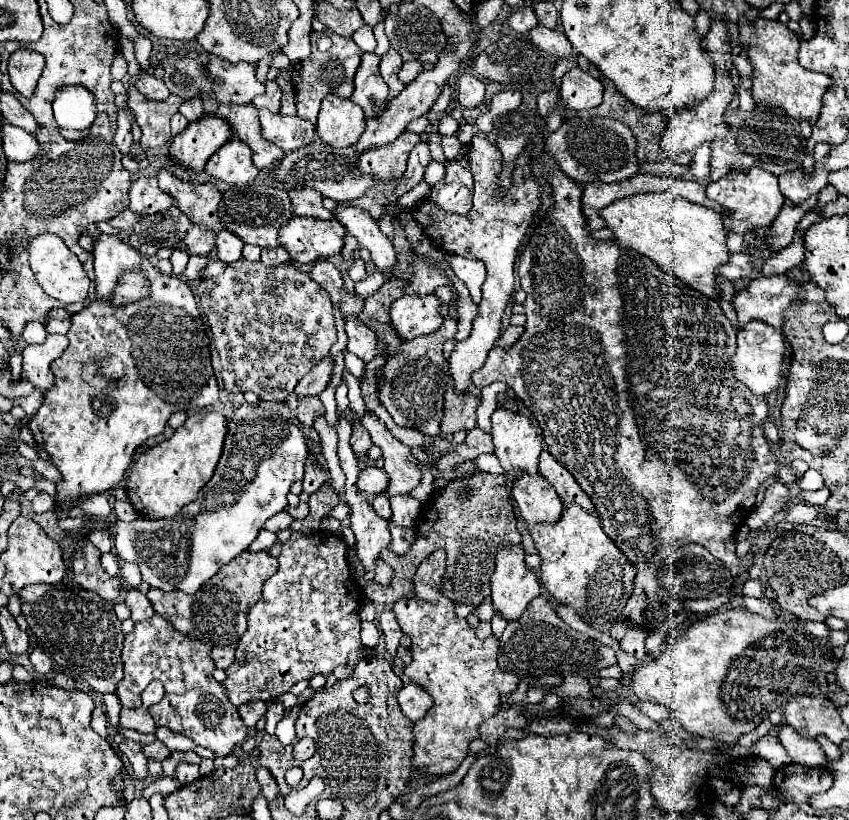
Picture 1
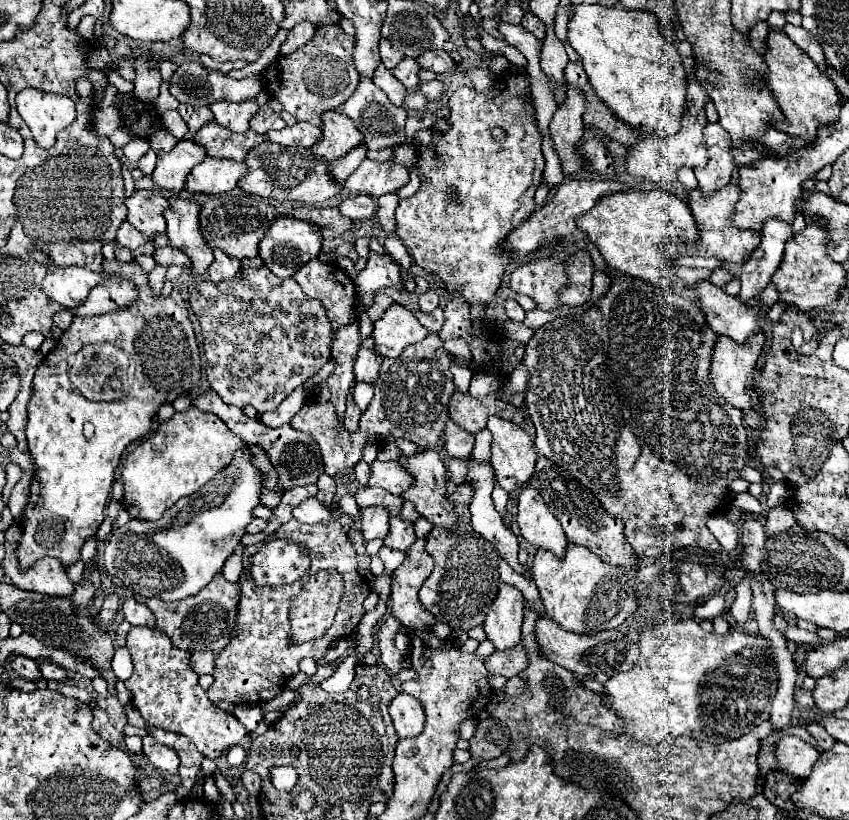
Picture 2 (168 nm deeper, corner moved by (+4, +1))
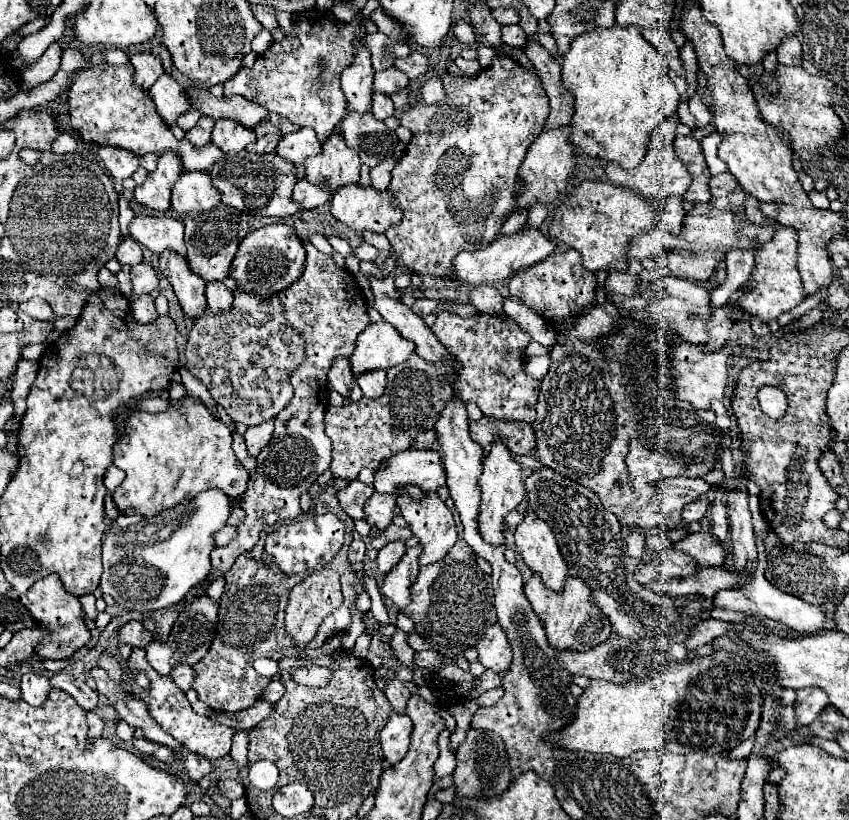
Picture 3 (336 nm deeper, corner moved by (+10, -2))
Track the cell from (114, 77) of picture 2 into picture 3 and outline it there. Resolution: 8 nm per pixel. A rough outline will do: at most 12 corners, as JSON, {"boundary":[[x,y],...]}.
{"boundary":[[104,49],[106,63],[117,65],[127,62],[120,49]]}

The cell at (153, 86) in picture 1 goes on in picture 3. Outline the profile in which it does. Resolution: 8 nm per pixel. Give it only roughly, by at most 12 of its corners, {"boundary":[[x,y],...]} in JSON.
{"boundary":[[135,54],[133,84],[149,90],[163,74],[153,54]]}

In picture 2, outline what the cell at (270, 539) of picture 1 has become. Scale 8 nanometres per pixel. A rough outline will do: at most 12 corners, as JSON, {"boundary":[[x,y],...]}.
{"boundary":[[243,545],[235,549],[223,567],[223,577],[237,583],[243,571]]}

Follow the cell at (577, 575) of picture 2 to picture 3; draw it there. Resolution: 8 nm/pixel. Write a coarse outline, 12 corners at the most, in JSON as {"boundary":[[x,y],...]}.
{"boundary":[[533,576],[525,596],[557,650],[589,650],[611,622],[577,576],[553,592]]}

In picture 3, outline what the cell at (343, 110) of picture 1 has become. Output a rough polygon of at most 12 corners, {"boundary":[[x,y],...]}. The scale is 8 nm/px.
{"boundary":[[341,132],[305,160],[309,182],[359,182],[359,156]]}

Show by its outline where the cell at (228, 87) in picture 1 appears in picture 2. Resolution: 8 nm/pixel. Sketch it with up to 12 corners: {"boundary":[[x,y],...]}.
{"boundary":[[219,101],[211,111],[219,125],[245,133],[259,107]]}

